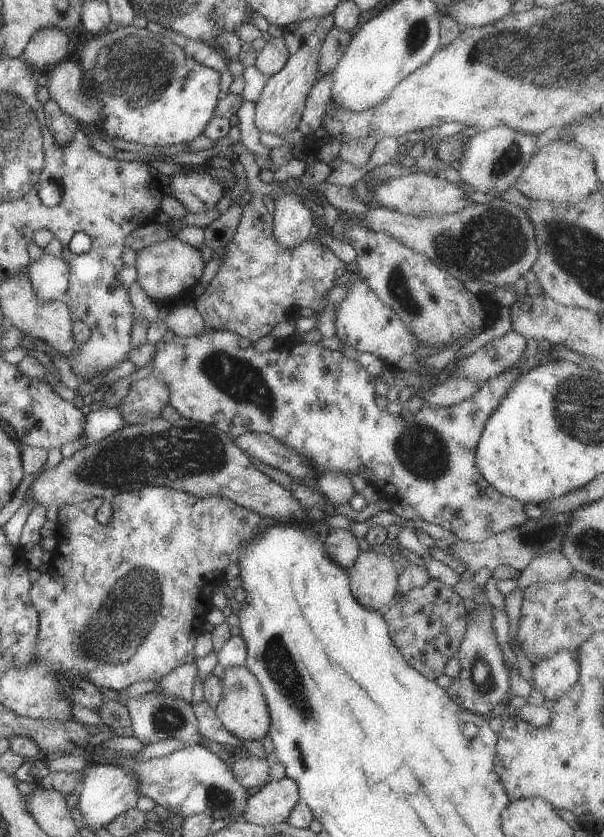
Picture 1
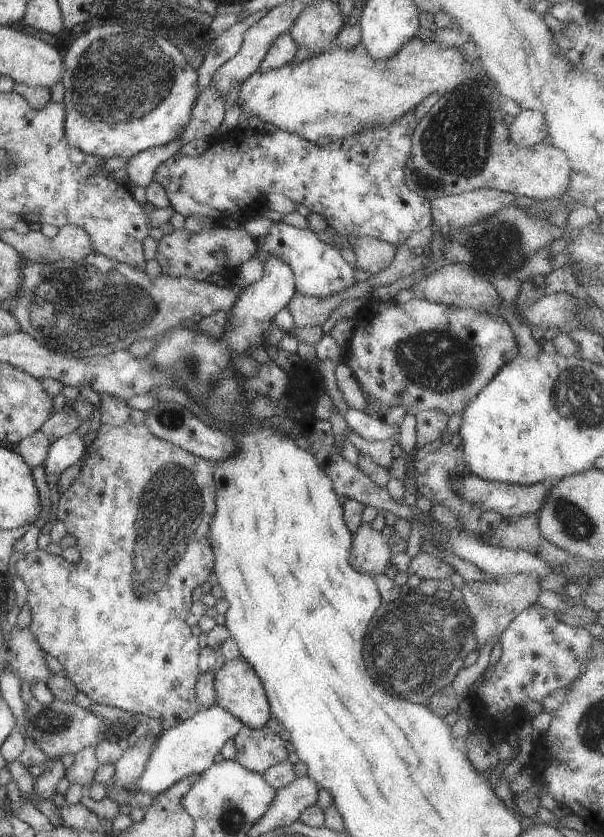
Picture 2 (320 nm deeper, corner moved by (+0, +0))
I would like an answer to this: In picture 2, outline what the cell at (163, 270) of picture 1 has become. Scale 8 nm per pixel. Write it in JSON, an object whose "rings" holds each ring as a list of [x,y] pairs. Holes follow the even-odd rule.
{"rings":[[[218,224],[198,233],[174,229],[171,234],[160,238],[155,258],[161,266],[163,275],[206,281],[211,274],[221,274],[229,279],[241,264],[256,256],[256,249],[256,239],[250,237],[244,228],[232,229]]]}

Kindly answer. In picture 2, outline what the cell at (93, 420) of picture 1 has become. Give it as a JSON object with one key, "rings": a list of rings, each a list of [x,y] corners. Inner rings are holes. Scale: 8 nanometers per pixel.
{"rings":[[[73,432],[60,437],[49,446],[46,458],[43,460],[43,467],[52,492],[56,492],[58,476],[83,458],[88,447],[88,439]]]}

